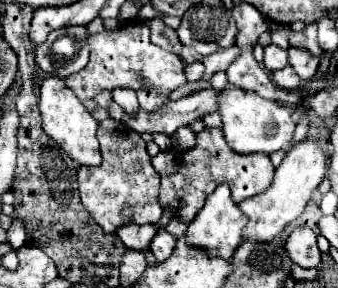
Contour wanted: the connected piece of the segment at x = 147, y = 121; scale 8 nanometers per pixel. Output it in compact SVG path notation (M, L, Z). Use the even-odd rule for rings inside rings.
M208 88L208 90L198 90L190 96L184 96L176 102L168 102L162 110L156 114L148 114L144 110L138 110L136 118L128 118L124 110L118 104L112 104L108 108L110 116L114 120L122 120L136 132L162 132L172 136L180 126L192 124L196 118L202 118L204 114L210 114L216 110L216 96L220 96L220 90Z

